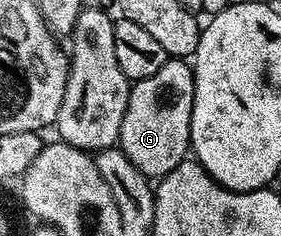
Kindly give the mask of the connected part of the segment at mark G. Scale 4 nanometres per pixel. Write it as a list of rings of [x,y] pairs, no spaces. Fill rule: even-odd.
[[[167,59],[155,75],[132,82],[119,147],[150,179],[167,176],[190,156],[191,111],[193,110],[193,67],[185,59]]]

